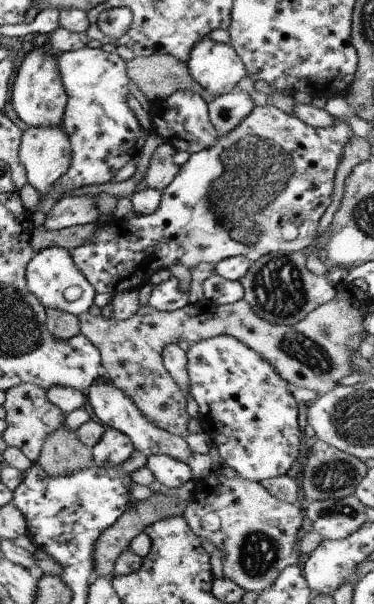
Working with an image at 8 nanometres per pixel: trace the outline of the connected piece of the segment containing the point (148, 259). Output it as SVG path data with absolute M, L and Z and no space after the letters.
M273 105L255 106L233 131L221 135L213 147L191 154L189 161L179 166L175 179L161 193L157 211L101 223L87 243L71 249L69 255L76 269L83 273L96 293L115 296L133 289L140 290L154 273L167 270L175 263L181 263L191 271L199 263L217 265L234 256L244 256L253 263L280 250L308 252L319 236L320 220L331 205L343 147L355 136L345 121L333 121L331 127L318 129Z

